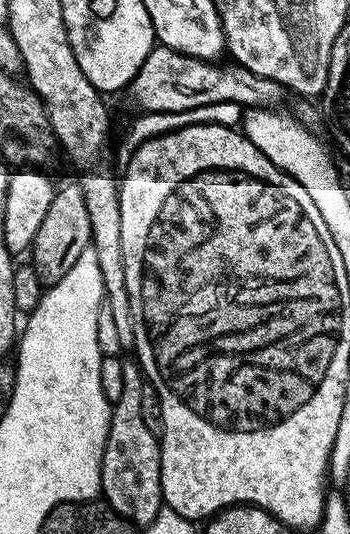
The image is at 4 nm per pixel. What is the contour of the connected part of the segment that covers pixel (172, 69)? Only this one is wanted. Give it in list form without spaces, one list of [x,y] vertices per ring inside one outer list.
[[[159,44],[144,59],[141,70],[126,88],[125,94],[142,113],[186,112],[216,102],[235,102],[242,108],[275,110],[282,107],[281,104],[289,98],[288,89],[274,79],[257,76],[238,64],[230,65],[221,68],[218,63],[196,59]]]

